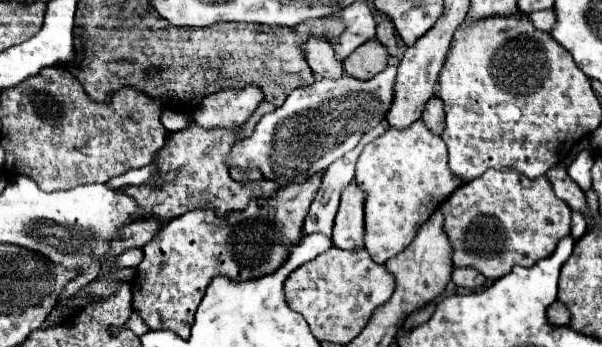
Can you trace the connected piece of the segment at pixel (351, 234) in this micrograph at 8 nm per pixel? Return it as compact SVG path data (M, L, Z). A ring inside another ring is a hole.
M352 183L344 189L334 219L332 243L338 249L364 249L364 191Z

